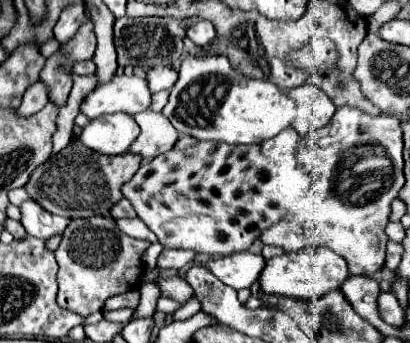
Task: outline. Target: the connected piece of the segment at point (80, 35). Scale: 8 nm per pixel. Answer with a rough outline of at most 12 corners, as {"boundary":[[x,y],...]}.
{"boundary":[[92,22],[46,60],[40,72],[50,100],[66,104],[72,66],[96,48]]}

